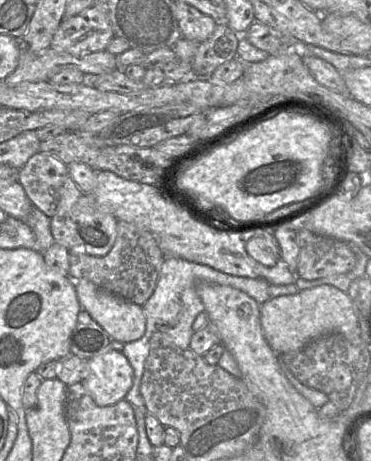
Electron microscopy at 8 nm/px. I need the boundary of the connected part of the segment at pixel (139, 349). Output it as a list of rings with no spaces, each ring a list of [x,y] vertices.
[[[166,256],[155,290],[152,296],[142,305],[146,317],[146,331],[140,339],[124,344],[121,350],[134,370],[134,382],[125,398],[134,408],[145,406],[140,394],[140,382],[145,361],[149,354],[152,335],[157,331],[164,332],[171,337],[171,340],[178,347],[187,349],[194,332],[210,323],[205,307],[196,291],[196,285],[200,282],[236,288],[247,293],[260,305],[271,298],[269,294],[270,284],[264,279],[230,275],[208,265],[190,262],[175,256]]]

